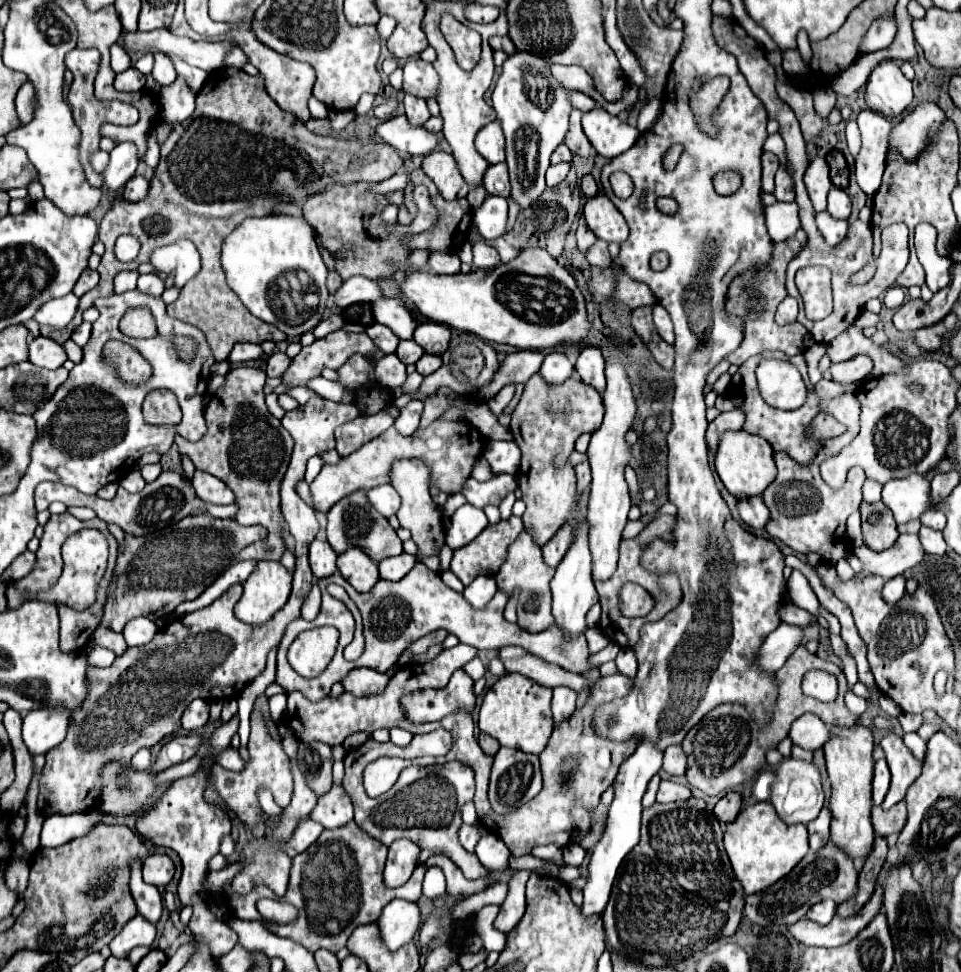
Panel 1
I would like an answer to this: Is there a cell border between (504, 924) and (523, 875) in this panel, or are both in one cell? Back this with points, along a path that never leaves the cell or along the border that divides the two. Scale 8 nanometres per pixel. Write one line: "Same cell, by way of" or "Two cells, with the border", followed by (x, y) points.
Same cell, by way of (511, 900)

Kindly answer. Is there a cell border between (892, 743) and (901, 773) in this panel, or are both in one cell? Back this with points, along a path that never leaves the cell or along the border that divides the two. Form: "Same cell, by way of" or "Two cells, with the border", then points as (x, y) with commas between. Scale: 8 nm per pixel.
Same cell, by way of (896, 757)

